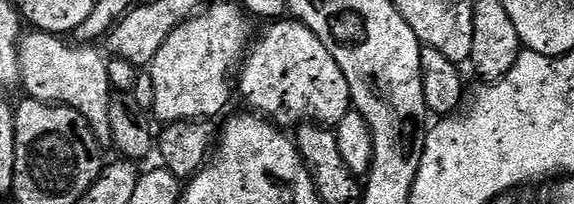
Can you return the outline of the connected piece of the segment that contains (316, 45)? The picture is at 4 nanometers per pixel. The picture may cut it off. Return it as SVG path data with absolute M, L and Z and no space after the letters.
M298 20L287 21L272 21L268 25L271 27L260 38L258 35L249 60L242 63L237 78L238 93L240 90L247 102L255 98L260 111L268 110L263 112L276 114L271 116L280 128L294 128L308 120L334 128L353 108L349 80L345 80L345 72L341 72L337 60L329 56L329 48L317 40L309 27Z

